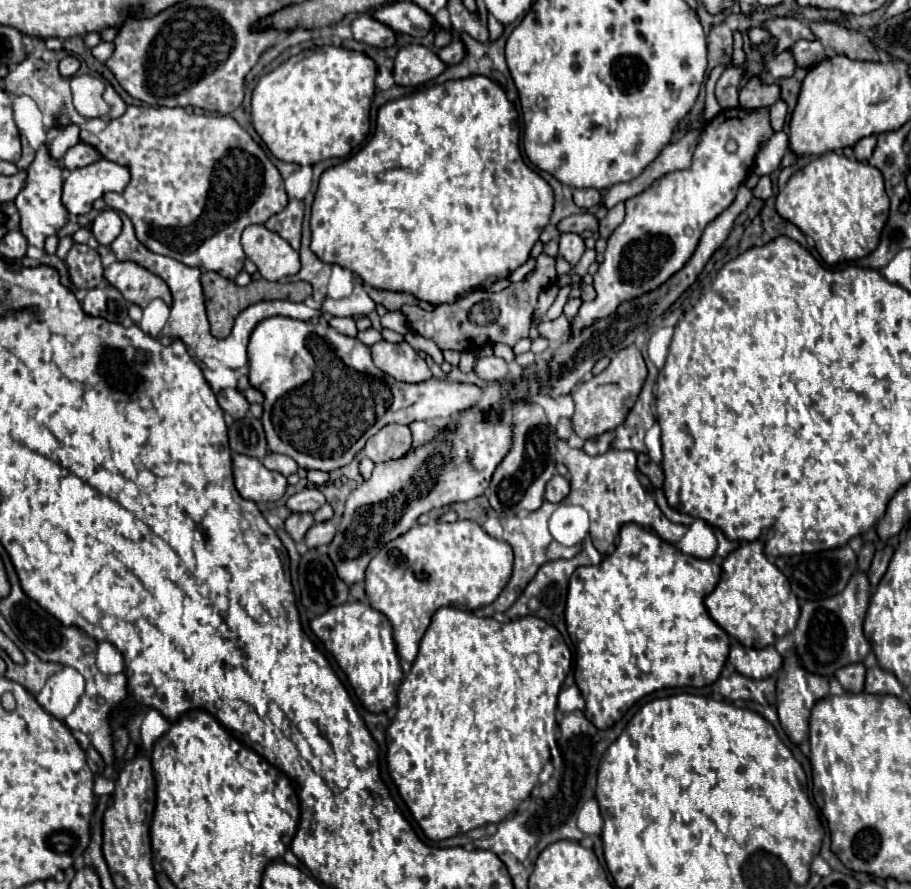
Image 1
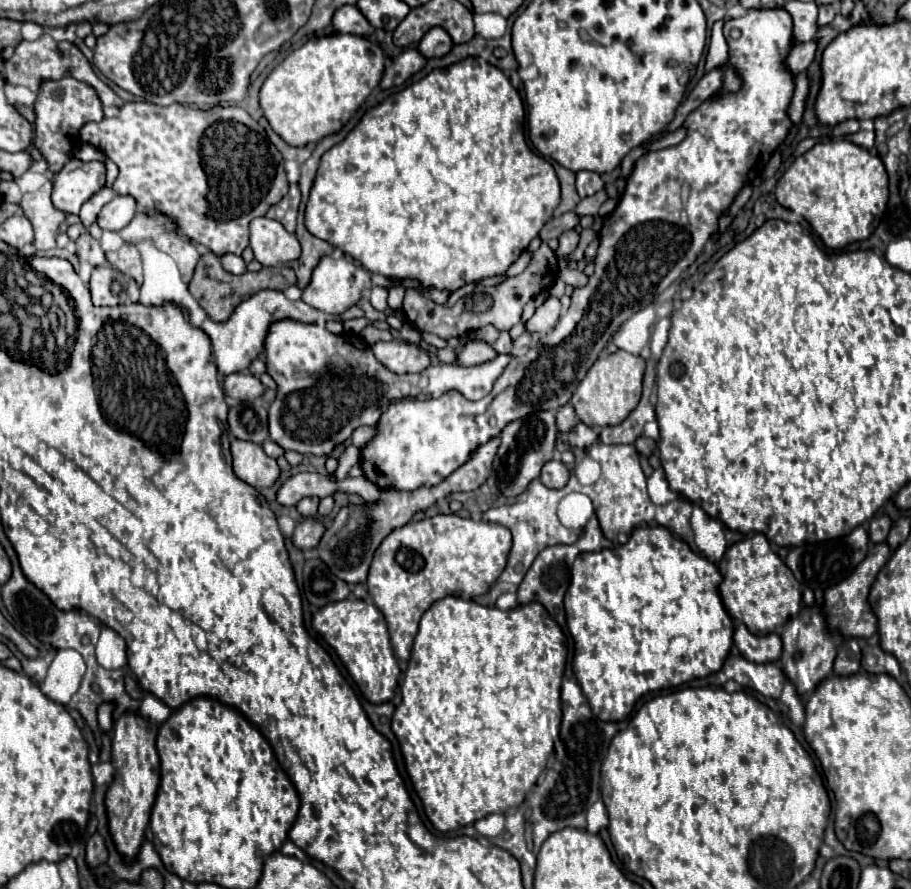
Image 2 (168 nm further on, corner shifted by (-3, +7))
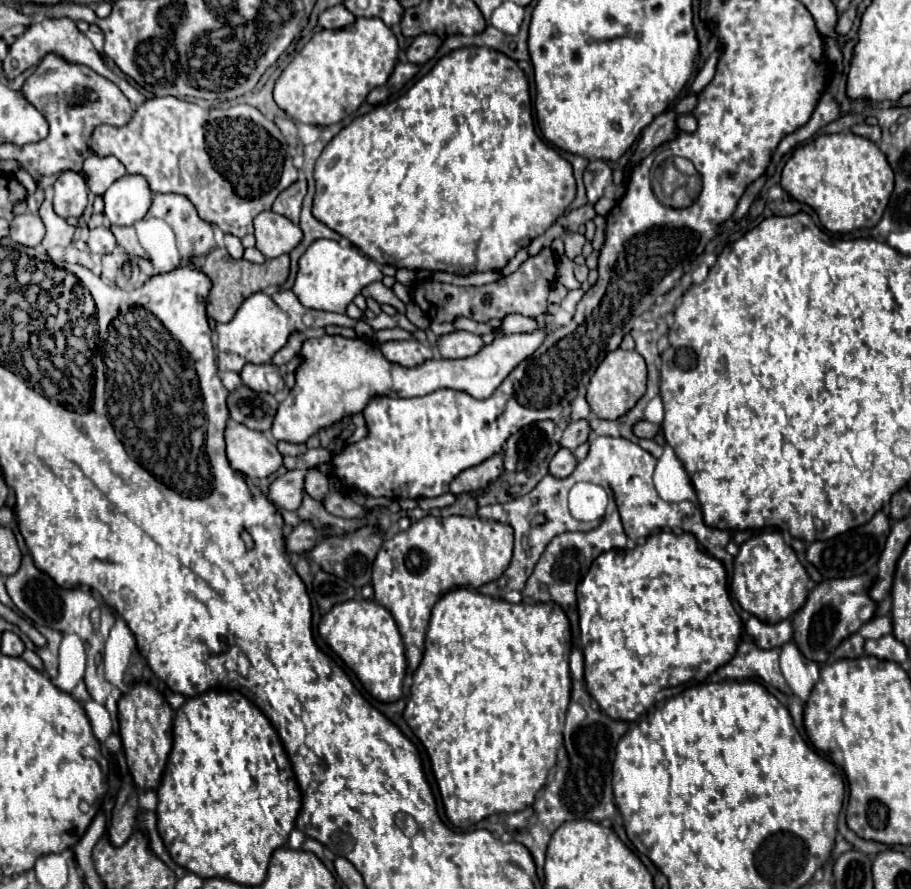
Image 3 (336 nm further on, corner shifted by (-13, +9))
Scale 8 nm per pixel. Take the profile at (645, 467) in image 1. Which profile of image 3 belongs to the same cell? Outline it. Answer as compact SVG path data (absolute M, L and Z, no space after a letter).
M639 420L639 422L635 422L635 426L633 426L633 434L635 434L637 438L655 438L657 430L659 430L659 426L655 426L655 424L647 422L647 420Z

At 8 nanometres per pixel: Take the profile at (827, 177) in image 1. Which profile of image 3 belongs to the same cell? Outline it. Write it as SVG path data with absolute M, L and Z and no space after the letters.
M853 132L823 134L791 154L781 172L781 188L809 204L829 232L847 234L857 228L871 228L881 220L893 190L893 170L871 140Z

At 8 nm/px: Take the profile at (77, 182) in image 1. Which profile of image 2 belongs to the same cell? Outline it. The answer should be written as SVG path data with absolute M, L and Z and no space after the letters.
M71 158L61 172L53 178L53 204L55 208L77 214L81 206L105 186L105 164L103 162L81 162Z

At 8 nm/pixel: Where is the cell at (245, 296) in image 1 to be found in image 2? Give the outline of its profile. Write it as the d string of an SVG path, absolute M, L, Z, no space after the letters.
M211 252L203 254L199 264L197 264L197 270L195 270L195 276L193 280L189 282L189 292L191 296L201 304L201 308L207 312L207 316L213 320L213 322L225 322L233 310L245 302L249 296L253 296L255 292L259 290L265 290L265 288L273 288L273 290L285 290L289 286L295 286L297 284L297 276L293 274L291 268L287 266L275 266L275 268L261 268L259 272L245 272L241 276L235 276L235 274L229 274L227 270L223 270L221 262L217 256L213 256Z

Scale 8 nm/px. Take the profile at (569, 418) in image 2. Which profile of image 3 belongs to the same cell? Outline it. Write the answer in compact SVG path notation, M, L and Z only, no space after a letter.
M577 396L573 400L573 410L571 410L571 420L577 422L577 420L583 420L583 418L589 418L591 416L591 410L589 410L589 404L585 400L585 396Z

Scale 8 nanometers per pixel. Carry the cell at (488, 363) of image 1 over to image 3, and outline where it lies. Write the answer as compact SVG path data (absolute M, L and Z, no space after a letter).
M453 330L437 338L437 348L443 358L467 358L483 348L483 340L477 334L465 330Z

